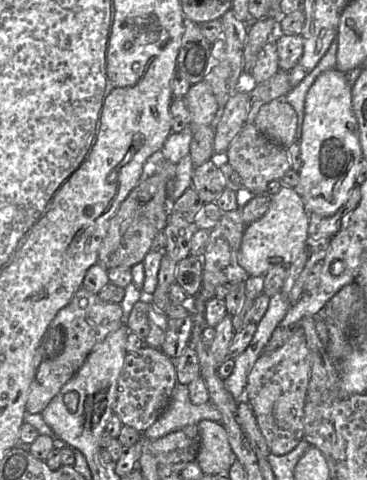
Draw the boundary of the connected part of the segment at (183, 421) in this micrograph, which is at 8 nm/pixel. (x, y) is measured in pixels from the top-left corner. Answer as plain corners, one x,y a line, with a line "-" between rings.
177,383
170,403
159,418
145,430
149,439
163,437
189,425
198,425
202,420
221,421
219,410
210,402
195,405
189,398
188,386

